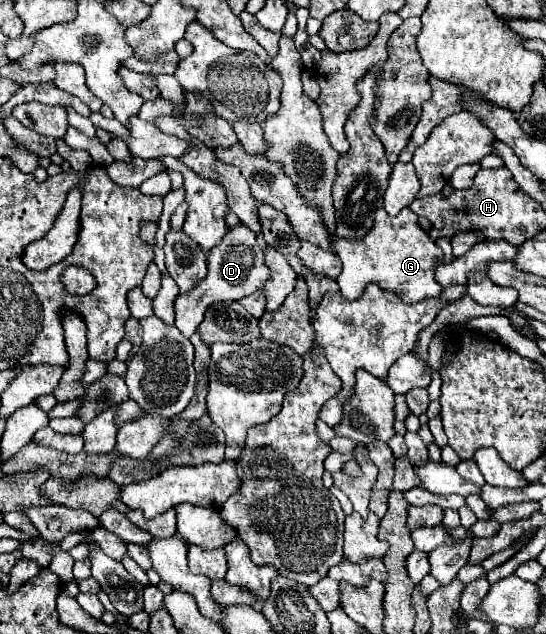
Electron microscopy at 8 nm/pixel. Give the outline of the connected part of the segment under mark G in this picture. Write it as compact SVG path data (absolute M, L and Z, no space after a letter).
M409 207L401 209L401 213L395 217L379 209L375 213L375 223L365 237L349 243L347 239L333 239L333 247L343 261L343 271L335 281L345 299L361 297L369 283L377 283L383 289L401 295L403 301L409 303L441 295L441 285L435 283L433 275L437 261L443 257L443 251L435 245L427 231L419 227L417 215Z

